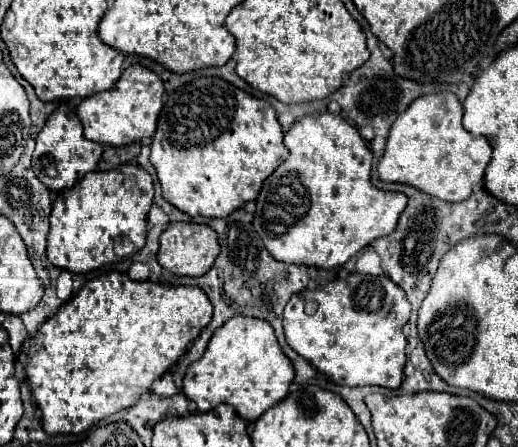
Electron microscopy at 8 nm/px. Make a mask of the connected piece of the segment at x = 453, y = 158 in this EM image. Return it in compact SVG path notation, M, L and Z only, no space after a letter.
M439 92L439 94L429 94L423 96L421 100L415 100L395 122L387 138L385 154L381 156L377 164L377 176L383 182L399 182L399 184L409 184L429 196L435 196L445 202L463 202L471 196L471 188L483 180L485 166L491 158L491 146L489 142L483 140L483 136L475 138L471 136L463 124L463 104L459 98L451 92Z

